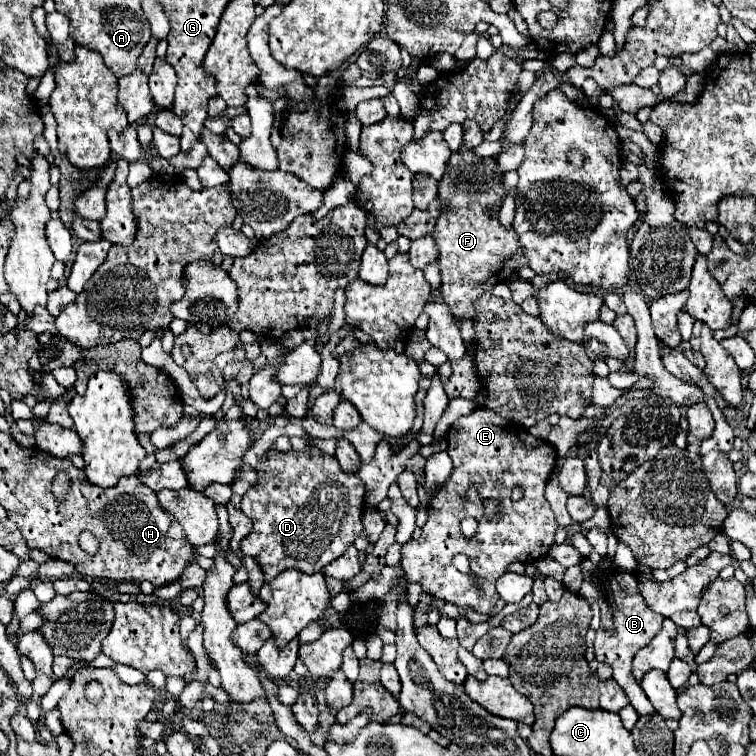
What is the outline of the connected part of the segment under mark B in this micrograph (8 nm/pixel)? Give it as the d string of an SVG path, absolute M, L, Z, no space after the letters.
M608 569L608 571L600 573L598 579L600 579L600 587L604 591L604 597L608 601L614 625L612 625L612 629L602 629L602 627L596 629L596 641L594 641L596 661L612 667L612 677L626 691L630 705L638 711L638 715L652 715L654 707L648 703L648 697L644 695L642 687L636 683L636 679L632 675L632 659L634 659L636 651L642 649L644 645L648 645L652 641L652 637L660 631L664 617L654 613L648 607L648 603L644 601L642 593L638 589L638 577L634 577L630 571Z

